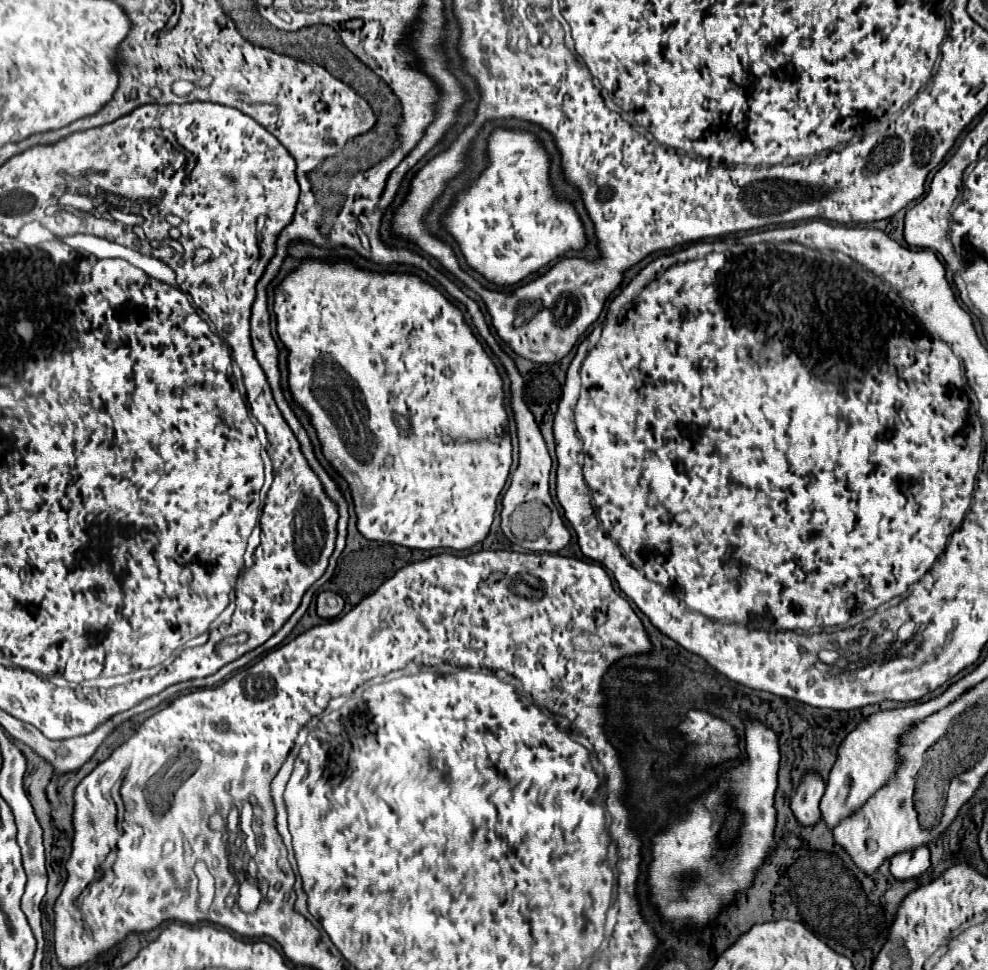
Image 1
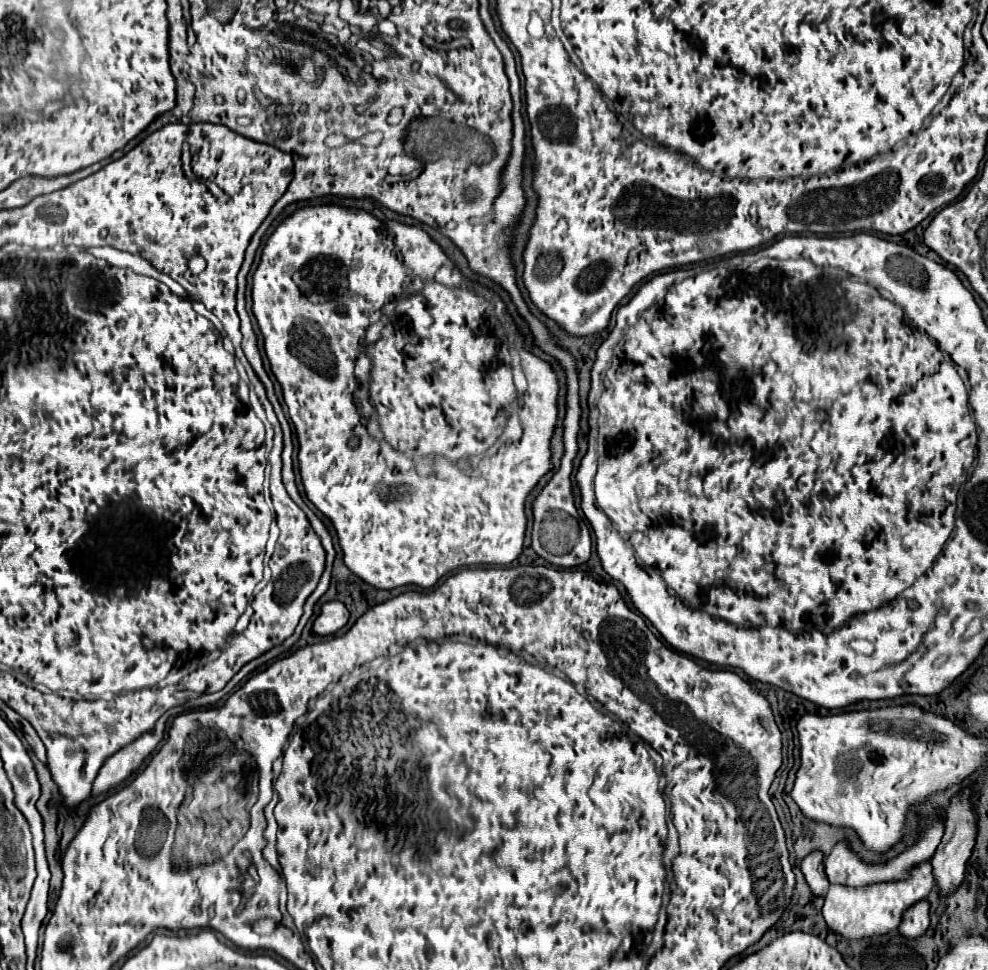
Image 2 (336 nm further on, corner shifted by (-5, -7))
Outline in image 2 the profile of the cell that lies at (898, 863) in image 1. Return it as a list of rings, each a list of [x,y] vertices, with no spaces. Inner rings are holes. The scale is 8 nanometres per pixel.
[[[920,899],[920,903],[914,903],[912,907],[908,907],[902,913],[902,921],[900,921],[898,931],[904,937],[918,937],[918,935],[922,935],[928,929],[928,923],[930,923],[928,913],[930,913],[928,899]]]

